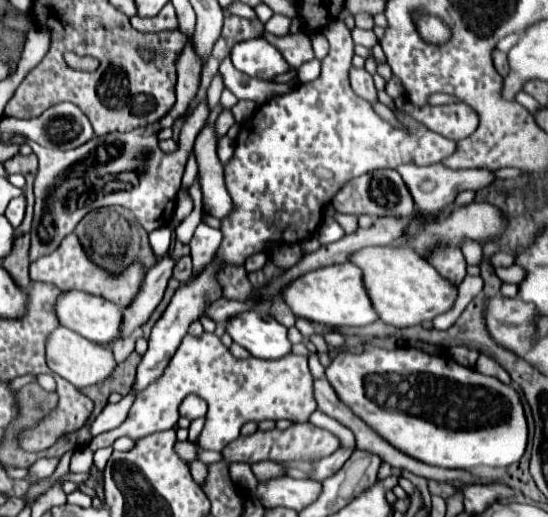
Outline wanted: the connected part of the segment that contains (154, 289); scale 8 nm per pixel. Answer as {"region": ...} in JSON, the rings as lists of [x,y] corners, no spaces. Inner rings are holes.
{"region":[[[161,258],[143,278],[143,288],[139,288],[139,296],[123,308],[123,328],[119,328],[119,340],[131,336],[131,332],[139,326],[143,326],[151,312],[157,308],[157,304],[163,300],[163,292],[167,288],[167,282],[171,278],[175,260]]]}

